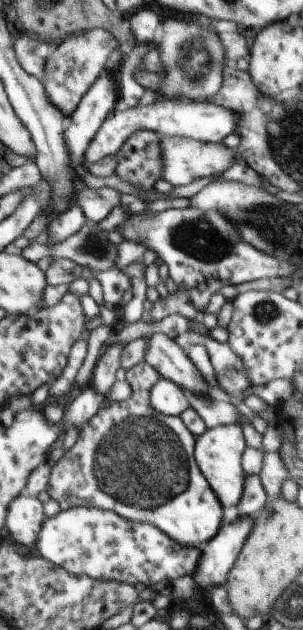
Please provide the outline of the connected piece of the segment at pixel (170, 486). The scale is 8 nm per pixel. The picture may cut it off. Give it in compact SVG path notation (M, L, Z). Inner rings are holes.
M144 361L137 363L135 367L131 367L131 369L127 370L126 380L129 381L129 385L132 387L131 397L125 401L110 402L107 407L99 409L99 411L81 427L77 442L71 449L66 450L63 457L53 465L46 492L49 493L50 499L59 503L62 510L71 509L72 507L77 506L88 506L113 511L129 521L155 525L157 529L161 529L165 535L169 535L169 537L171 537L174 542L177 541L179 545L185 545L185 547L199 547L201 549L208 541L211 541L211 539L217 535L217 532L222 525L223 507L217 494L211 489L209 482L205 479L205 476L201 473L201 470L197 465L194 456L196 436L191 434L180 416L163 415L163 413L155 411L155 409L149 405L149 391L153 389L153 385L161 378L162 376L160 373L155 371L151 365Z

